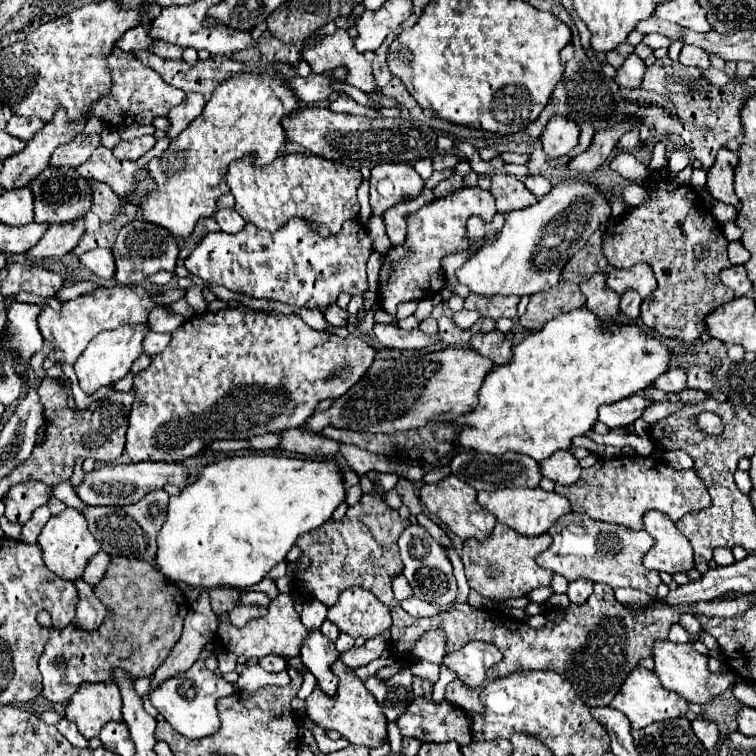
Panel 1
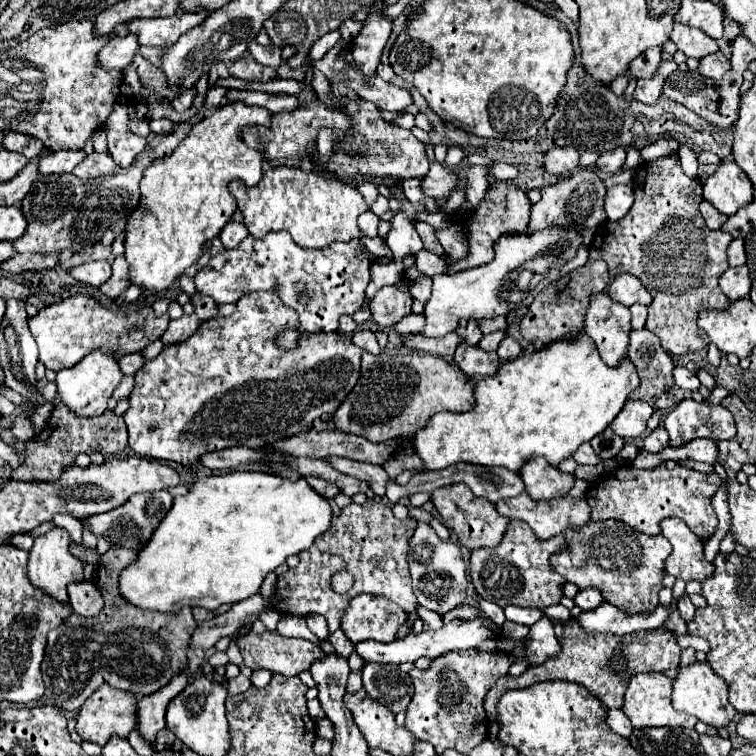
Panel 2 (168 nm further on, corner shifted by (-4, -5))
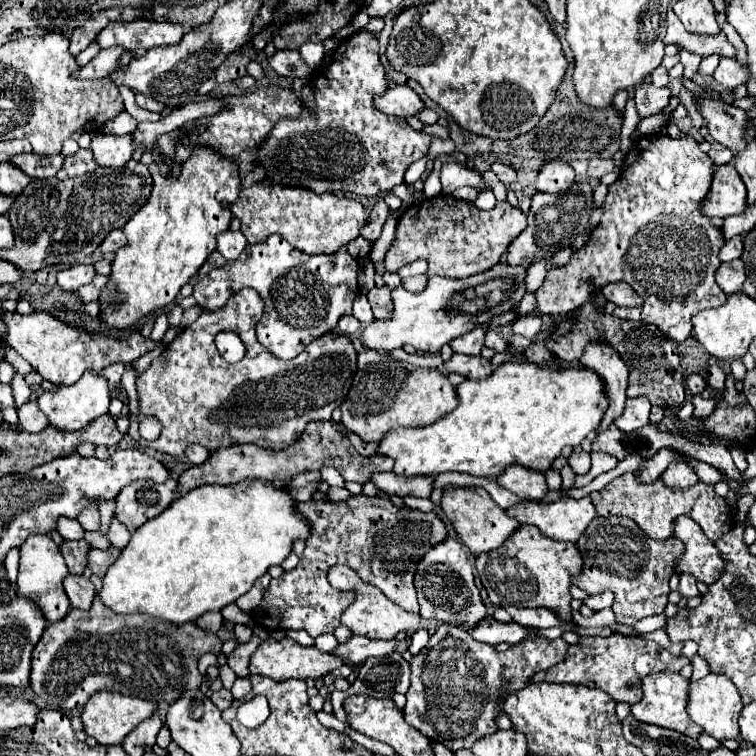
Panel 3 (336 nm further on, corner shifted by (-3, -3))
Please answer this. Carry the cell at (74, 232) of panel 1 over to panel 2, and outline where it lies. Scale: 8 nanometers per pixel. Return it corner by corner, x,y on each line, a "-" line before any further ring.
16,253
8,261
2,263
2,269
8,273
20,271
42,271
58,265
58,255
20,255

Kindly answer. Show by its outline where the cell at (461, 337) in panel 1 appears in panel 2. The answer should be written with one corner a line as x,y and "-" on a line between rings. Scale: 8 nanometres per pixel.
468,323
466,327
460,327
460,329
454,331
454,333
462,335
468,345
478,345
478,341
482,339
482,333
480,333
480,329
476,327
476,323

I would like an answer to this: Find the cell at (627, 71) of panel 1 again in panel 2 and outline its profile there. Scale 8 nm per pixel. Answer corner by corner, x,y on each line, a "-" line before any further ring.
660,75
638,79
636,81
636,89
634,89
634,99
636,101
642,101
642,103
656,103
658,97
660,97
662,81
664,79

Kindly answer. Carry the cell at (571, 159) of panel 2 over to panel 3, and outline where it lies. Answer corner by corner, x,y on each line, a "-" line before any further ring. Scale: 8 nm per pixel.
551,161
537,175
535,187
539,193
561,193
575,183
575,171
563,161

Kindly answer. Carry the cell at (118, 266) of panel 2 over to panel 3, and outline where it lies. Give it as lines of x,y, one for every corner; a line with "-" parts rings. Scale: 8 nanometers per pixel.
103,275
95,277
89,285
83,285
81,289
75,291
75,299
81,301
81,303
91,303
91,301
95,301
95,299
99,297
101,287
103,287
107,281
109,281
109,277
103,277

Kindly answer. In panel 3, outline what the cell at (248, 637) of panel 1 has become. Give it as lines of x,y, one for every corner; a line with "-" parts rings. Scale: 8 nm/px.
289,637
283,639
267,639
263,641
251,657
251,673
271,677
273,681
287,681
287,679
321,679
341,667
341,659
331,653
323,653
317,647
301,647

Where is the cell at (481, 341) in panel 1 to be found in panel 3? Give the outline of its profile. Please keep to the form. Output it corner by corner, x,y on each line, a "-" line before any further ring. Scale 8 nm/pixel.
455,353
449,361
443,363
443,367
439,367
439,371
443,375
449,375
449,373
457,373
457,375
463,375
465,379
473,379
473,381
479,381
479,379
487,379
493,371
491,367
491,361
483,359
483,357
473,357
473,355
463,355
463,353

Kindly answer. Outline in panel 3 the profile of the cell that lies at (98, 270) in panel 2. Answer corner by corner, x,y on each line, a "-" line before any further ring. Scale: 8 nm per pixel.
77,265
77,267
69,267
57,273
57,285
63,291
77,291
81,285
87,285
89,281
93,281
95,277
95,269
93,265

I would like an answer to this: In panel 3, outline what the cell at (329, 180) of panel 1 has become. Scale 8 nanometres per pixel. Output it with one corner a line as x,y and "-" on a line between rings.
253,183
239,193
239,199
231,205
231,211
241,219
241,231
247,241
261,243
269,235
281,235
293,247
309,255
335,253
339,247
347,245
359,237
361,227
367,223
367,213
359,201
347,199
337,193
315,195
309,189
289,189
283,185

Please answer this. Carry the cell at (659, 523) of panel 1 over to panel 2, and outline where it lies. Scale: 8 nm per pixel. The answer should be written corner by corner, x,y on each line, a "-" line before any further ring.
668,517
660,523
662,535
672,543
672,553
666,559
664,567
676,579
682,581
704,581
712,575
714,565
704,561
702,541
676,517

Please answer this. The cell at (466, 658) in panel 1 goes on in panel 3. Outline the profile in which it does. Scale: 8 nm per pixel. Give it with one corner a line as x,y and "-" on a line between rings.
443,623
437,627
437,631
431,635
429,643
411,659
411,687
407,691
407,703
403,707
405,721
419,729
425,737
431,741
441,741
447,749
453,753
459,749
471,749
473,743
485,735
491,735
497,731
497,715
503,711
503,701
501,701
501,685
507,685
507,693
523,689
529,679
537,671
545,671
559,661
565,659
565,653
569,649
569,643
559,639
543,639
543,637
531,637
521,641
519,645
513,645
503,653
499,653
493,645
485,645
475,641
461,625
449,625

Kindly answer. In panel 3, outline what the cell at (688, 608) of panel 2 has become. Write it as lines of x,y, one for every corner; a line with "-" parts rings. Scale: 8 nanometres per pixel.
681,573
681,583
679,583
679,593
685,595
685,597
693,597
693,595
699,595
697,591
697,579
689,573

